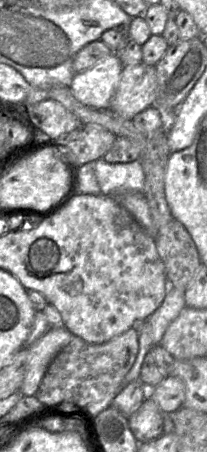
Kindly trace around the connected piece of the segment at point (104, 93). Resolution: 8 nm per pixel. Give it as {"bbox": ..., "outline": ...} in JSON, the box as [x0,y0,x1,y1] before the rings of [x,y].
{"bbox":[70,53,122,110],"outline":[[[112,53],[92,67],[76,73],[70,86],[74,97],[88,107],[110,110],[122,69],[119,56]]]}

